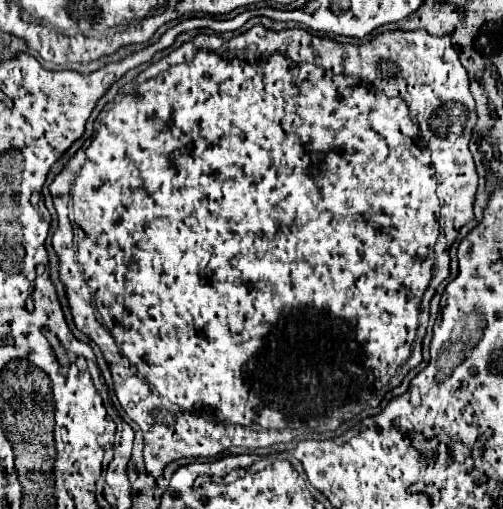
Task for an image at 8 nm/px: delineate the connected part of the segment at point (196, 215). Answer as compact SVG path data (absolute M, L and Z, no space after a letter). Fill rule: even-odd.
M252 26L250 30L234 36L232 40L222 40L218 36L206 34L196 36L192 42L182 44L178 50L152 64L148 70L144 70L138 78L134 78L120 90L120 96L114 100L112 106L108 106L98 122L94 138L86 148L84 164L78 160L76 164L66 166L66 170L56 176L56 190L54 184L50 186L54 208L58 212L58 230L52 238L52 246L60 260L72 258L82 264L86 282L96 296L94 308L98 308L98 314L106 324L110 338L114 340L114 344L118 344L118 348L110 346L110 350L102 350L102 354L110 366L118 402L144 432L144 460L146 470L152 476L162 476L166 464L184 456L212 458L232 446L260 448L262 436L258 440L252 428L326 432L336 430L342 422L354 418L366 406L378 406L388 390L390 378L396 374L396 368L410 356L410 348L418 328L418 312L422 314L422 308L426 306L424 302L428 302L426 298L432 296L430 290L434 292L436 286L450 274L448 248L456 240L458 230L474 218L472 204L478 176L472 154L468 150L468 142L472 136L472 126L476 124L476 116L470 116L468 120L466 114L476 110L474 98L468 88L468 74L460 64L456 50L438 48L438 38L430 36L426 30L386 30L376 34L366 44L336 42L336 48L334 42L336 40L318 38L300 28L272 32L264 26ZM340 70L354 70L362 80L358 76L346 76ZM150 384L174 404L158 396L158 392L154 392ZM236 412L246 416L246 424L250 428L240 424L214 422L206 418L234 416Z

